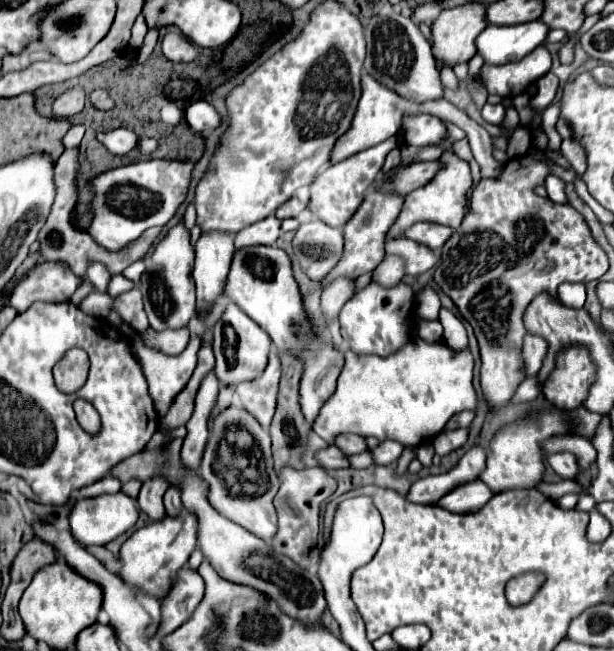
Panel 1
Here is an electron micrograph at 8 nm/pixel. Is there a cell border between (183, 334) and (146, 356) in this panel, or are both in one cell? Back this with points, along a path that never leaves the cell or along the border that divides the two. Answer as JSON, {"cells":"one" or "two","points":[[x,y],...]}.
{"cells":"two","points":[[140,334],[148,345],[161,349],[161,352],[171,356],[181,355],[188,348],[193,336]]}

